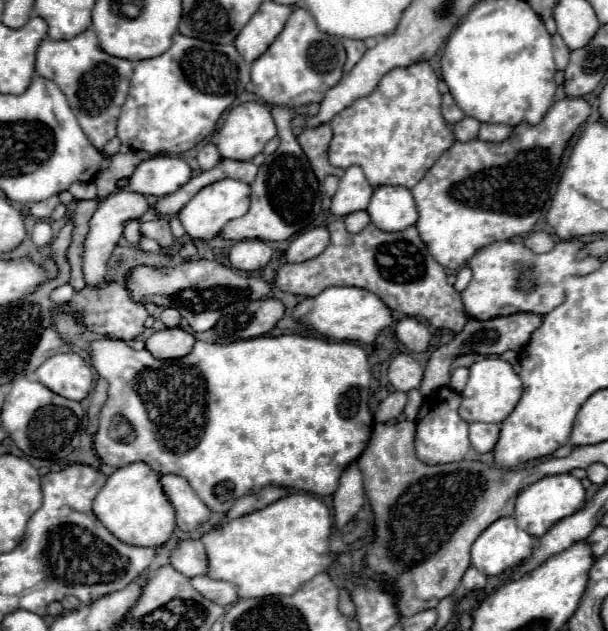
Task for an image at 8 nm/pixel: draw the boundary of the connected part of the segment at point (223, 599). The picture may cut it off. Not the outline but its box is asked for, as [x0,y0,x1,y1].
[192,577,240,605]

